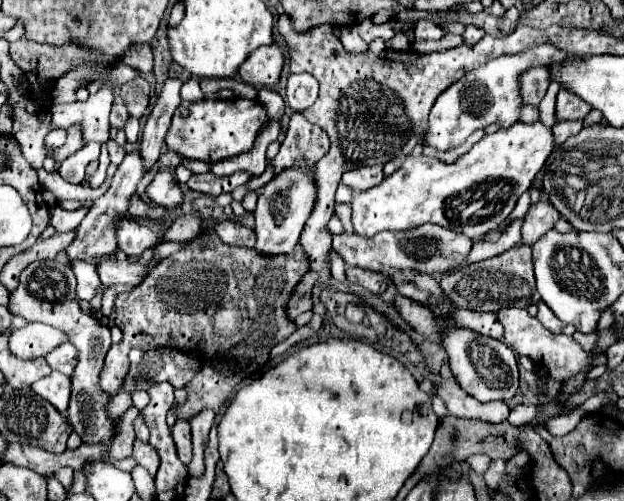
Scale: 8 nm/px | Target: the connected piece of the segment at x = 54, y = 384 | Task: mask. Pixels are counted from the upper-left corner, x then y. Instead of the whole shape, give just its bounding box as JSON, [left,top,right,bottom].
[32,371,70,415]

